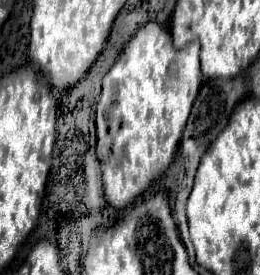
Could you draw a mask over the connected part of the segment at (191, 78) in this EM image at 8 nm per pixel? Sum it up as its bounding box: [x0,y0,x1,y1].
[97,21,201,209]

